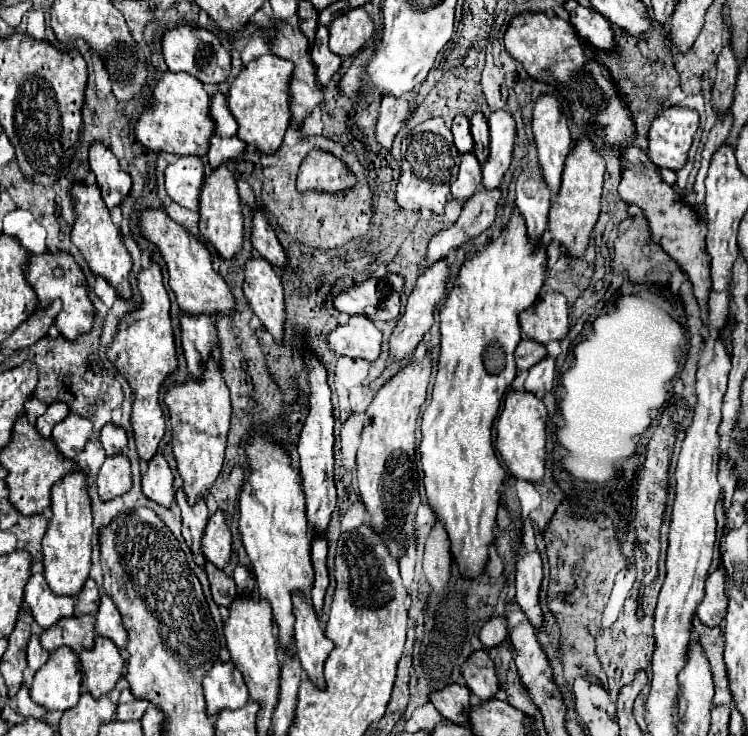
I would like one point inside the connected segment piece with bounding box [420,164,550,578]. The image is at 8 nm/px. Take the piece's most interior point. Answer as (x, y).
(463, 479)

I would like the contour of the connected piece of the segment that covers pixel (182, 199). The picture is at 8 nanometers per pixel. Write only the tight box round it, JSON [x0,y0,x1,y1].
[166,156,206,210]

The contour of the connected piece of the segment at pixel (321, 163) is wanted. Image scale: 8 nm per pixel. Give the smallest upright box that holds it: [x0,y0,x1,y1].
[298,148,356,194]

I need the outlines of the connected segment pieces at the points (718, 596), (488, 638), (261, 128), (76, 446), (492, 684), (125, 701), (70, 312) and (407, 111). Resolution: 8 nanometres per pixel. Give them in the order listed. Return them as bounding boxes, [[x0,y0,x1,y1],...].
[[698,568,728,626],[480,616,508,648],[228,54,292,154],[52,414,94,460],[464,650,500,702],[118,688,150,720],[26,252,94,340],[376,90,418,150]]

